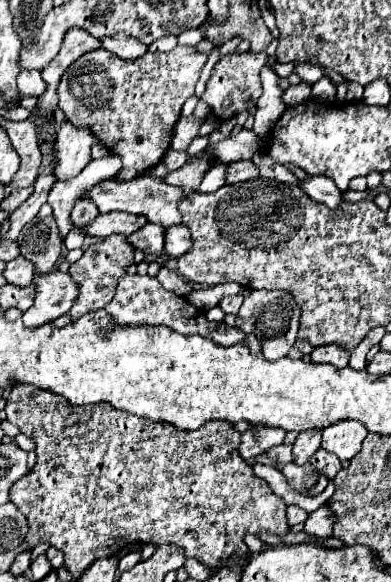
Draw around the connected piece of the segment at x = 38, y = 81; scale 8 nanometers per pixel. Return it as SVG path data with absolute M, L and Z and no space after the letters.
M24 69L18 75L18 91L22 97L40 97L46 89L46 83L40 75L40 71L28 71Z

